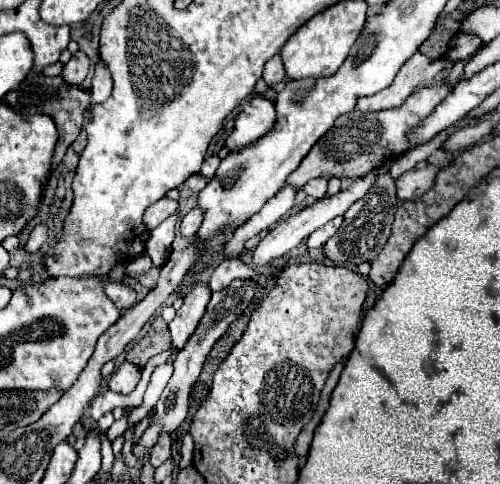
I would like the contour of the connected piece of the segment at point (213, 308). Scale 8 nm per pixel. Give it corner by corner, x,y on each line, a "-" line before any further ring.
236,279
234,283
230,283
230,287
212,293
212,299
210,299
210,303
208,303
208,309
206,309
206,313
204,313
204,317
202,317
202,321
200,321
196,333
190,337
190,341
186,343
186,347
176,353
176,359
174,359
174,363
172,363
172,365
174,365
174,375
172,375
170,383
166,385
164,393
162,393
160,399
158,399
158,411
156,411
156,407
154,407
154,419
152,419
152,423
150,423
148,429
140,435
140,439
132,445
132,453
134,453
134,457
136,457
142,465
150,459
150,451
152,451
152,447
158,443
160,435
162,435
162,433
172,433
172,431
176,431
176,429
182,425
182,421
186,419
186,415
188,415
190,391
192,391
192,385
198,381
198,375
200,375
200,371
202,371
202,365
204,365
208,353
212,351
214,343
226,333
228,325
230,325
234,319
238,319
238,315
242,315
242,313
248,309
248,305
252,303
256,291
258,291
258,289
256,289
256,281
254,281
254,279

